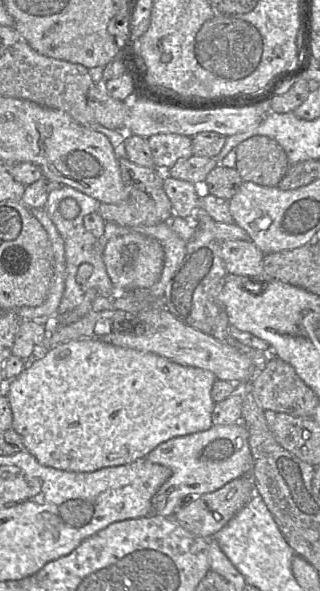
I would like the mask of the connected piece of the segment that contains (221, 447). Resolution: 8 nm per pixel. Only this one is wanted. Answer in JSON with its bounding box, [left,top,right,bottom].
[147,422,253,518]

